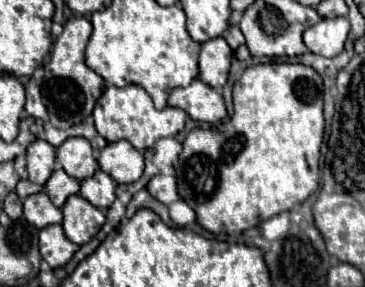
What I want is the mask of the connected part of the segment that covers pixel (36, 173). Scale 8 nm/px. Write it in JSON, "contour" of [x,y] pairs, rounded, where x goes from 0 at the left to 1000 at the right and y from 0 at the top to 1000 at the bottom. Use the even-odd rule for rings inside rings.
{"contour":[[[96,488],[74,509],[74,606],[96,641],[123,641],[151,592],[151,516],[123,488]]]}

